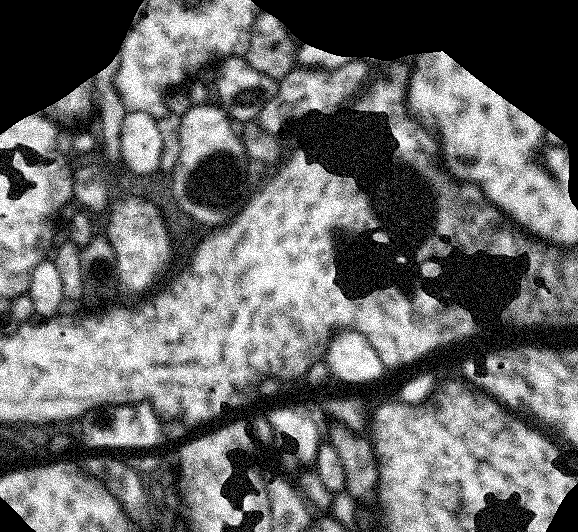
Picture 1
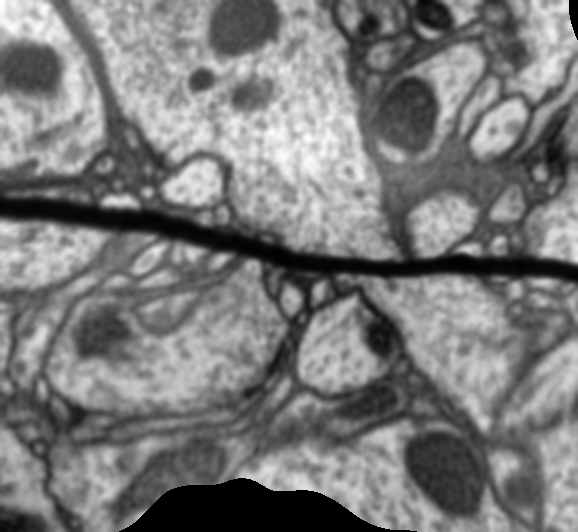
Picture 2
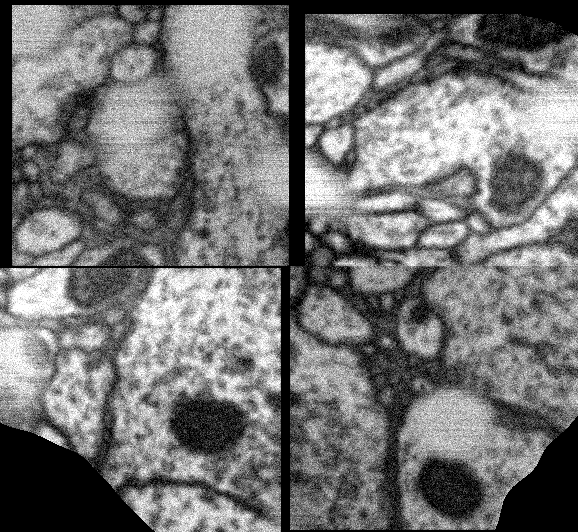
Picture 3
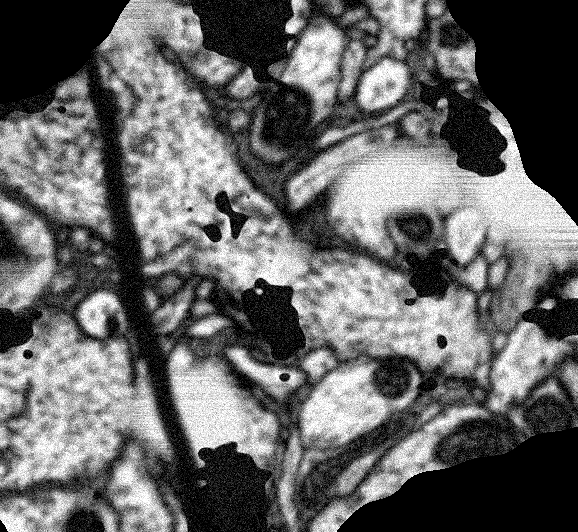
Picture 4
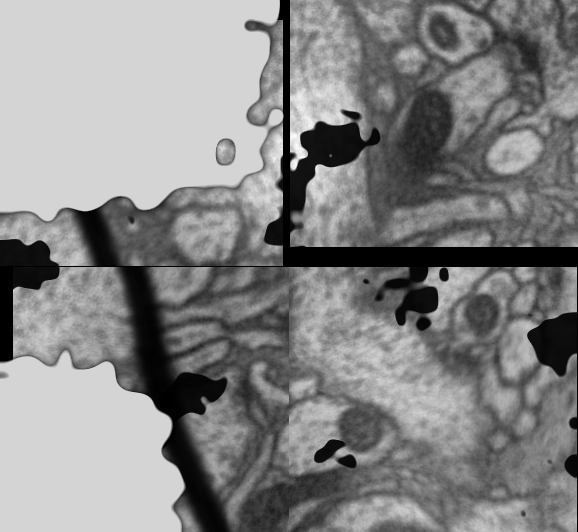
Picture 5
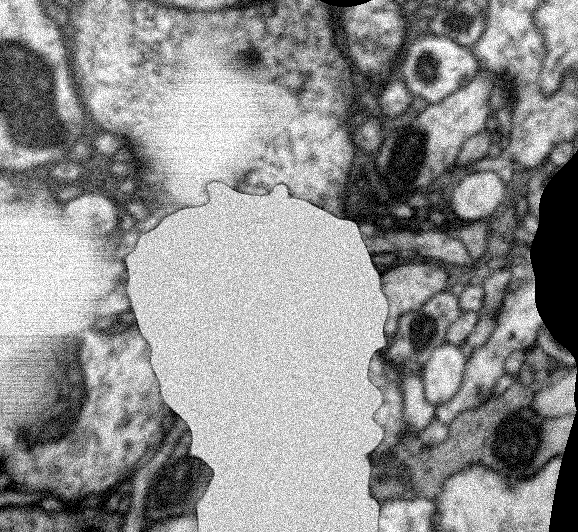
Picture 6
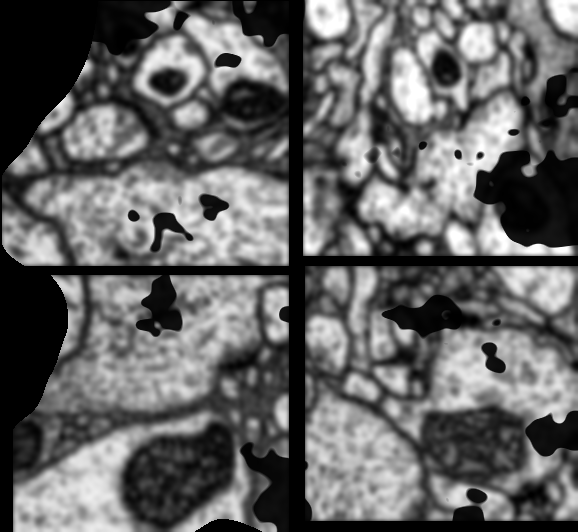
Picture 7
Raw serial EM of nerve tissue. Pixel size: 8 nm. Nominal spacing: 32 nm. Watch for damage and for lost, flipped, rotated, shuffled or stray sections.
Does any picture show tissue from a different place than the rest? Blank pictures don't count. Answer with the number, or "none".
none

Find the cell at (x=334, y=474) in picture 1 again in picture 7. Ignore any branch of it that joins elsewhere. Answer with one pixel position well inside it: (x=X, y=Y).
(x=393, y=376)

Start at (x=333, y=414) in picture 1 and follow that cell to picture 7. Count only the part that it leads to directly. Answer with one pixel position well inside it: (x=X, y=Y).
(x=327, y=338)

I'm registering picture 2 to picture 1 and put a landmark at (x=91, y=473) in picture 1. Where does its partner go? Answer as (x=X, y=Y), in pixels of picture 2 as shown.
(x=335, y=429)

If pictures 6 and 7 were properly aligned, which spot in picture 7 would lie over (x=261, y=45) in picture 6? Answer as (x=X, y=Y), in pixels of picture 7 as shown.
(x=104, y=237)

